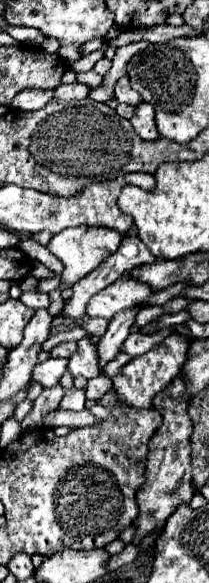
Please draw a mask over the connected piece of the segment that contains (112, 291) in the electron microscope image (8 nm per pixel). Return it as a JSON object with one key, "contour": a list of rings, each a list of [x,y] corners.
{"contour":[[[124,275],[88,301],[86,315],[112,319],[116,313],[124,309],[138,309],[146,305],[166,305],[170,299],[178,297],[186,287],[190,287],[190,283],[178,283],[178,285],[170,285],[166,289],[154,291],[146,283],[134,279],[132,275]]]}

